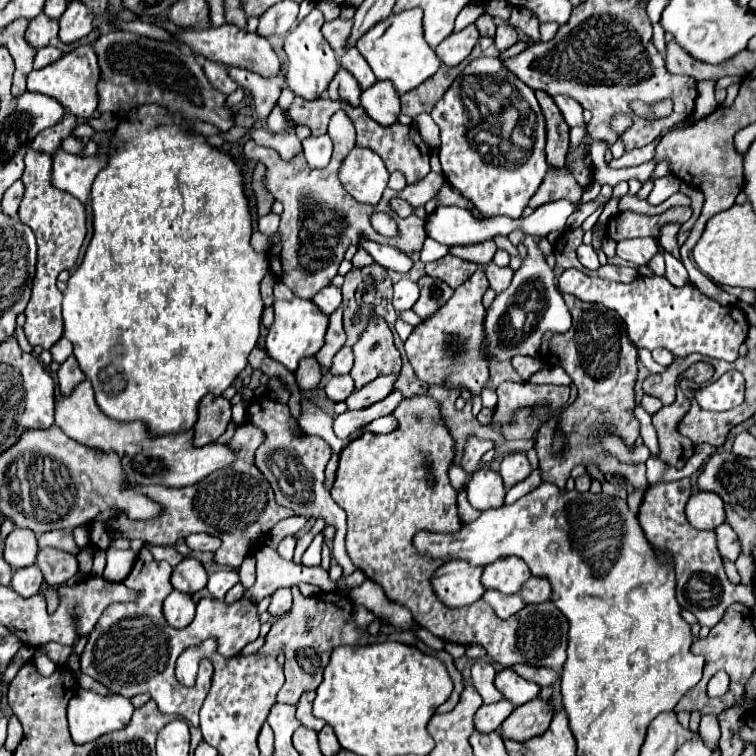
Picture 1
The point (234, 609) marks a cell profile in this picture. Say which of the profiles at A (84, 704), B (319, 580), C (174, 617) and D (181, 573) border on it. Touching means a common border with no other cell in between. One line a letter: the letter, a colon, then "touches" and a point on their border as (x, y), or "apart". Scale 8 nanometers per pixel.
A: touches (121, 694)
B: touches (251, 599)
C: touches (166, 619)
D: touches (170, 578)

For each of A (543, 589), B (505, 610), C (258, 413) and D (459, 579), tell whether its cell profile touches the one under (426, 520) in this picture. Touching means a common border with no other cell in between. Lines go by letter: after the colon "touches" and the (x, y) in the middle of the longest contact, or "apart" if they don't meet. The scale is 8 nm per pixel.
A: touches (538, 602)
B: touches (496, 612)
C: touches (346, 527)
D: touches (441, 599)

